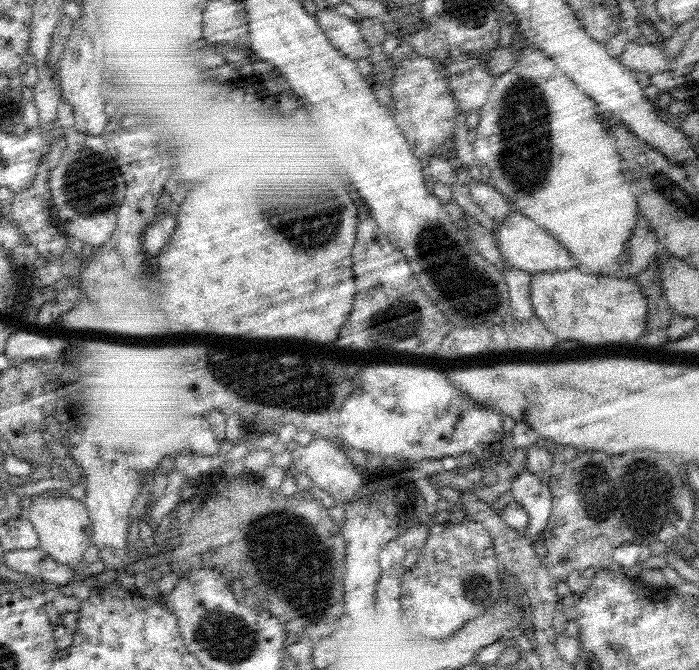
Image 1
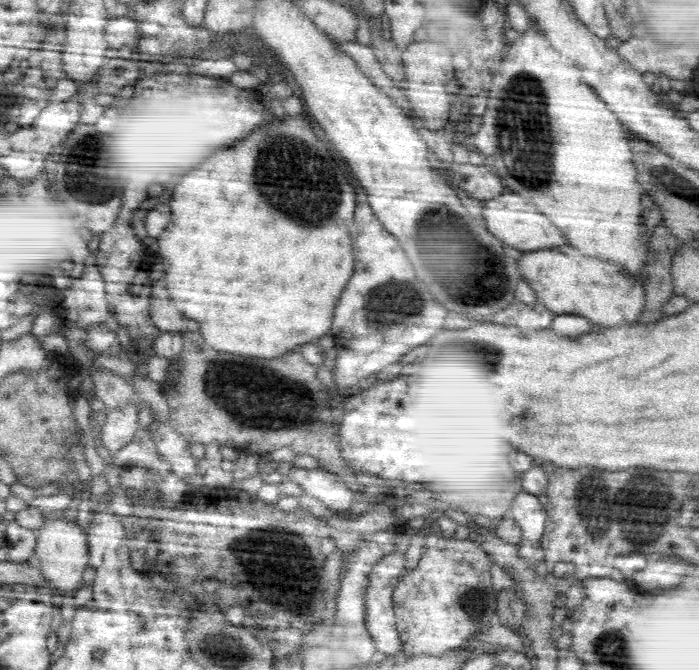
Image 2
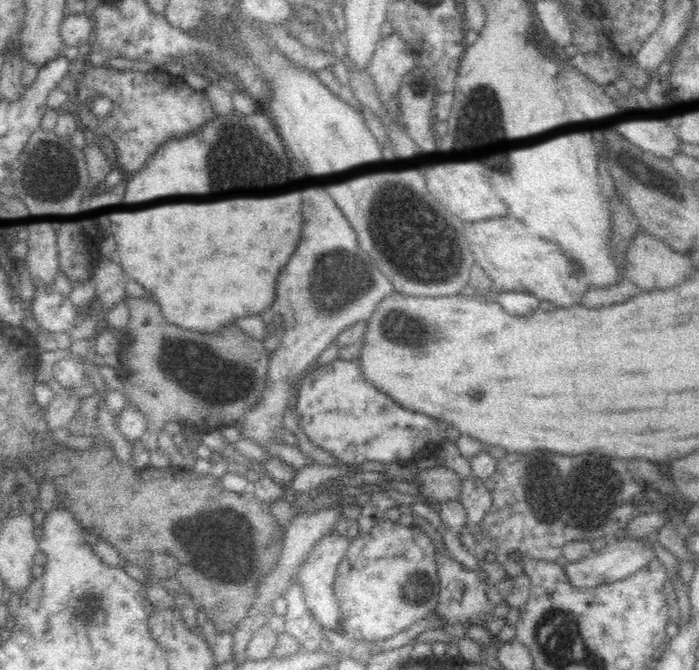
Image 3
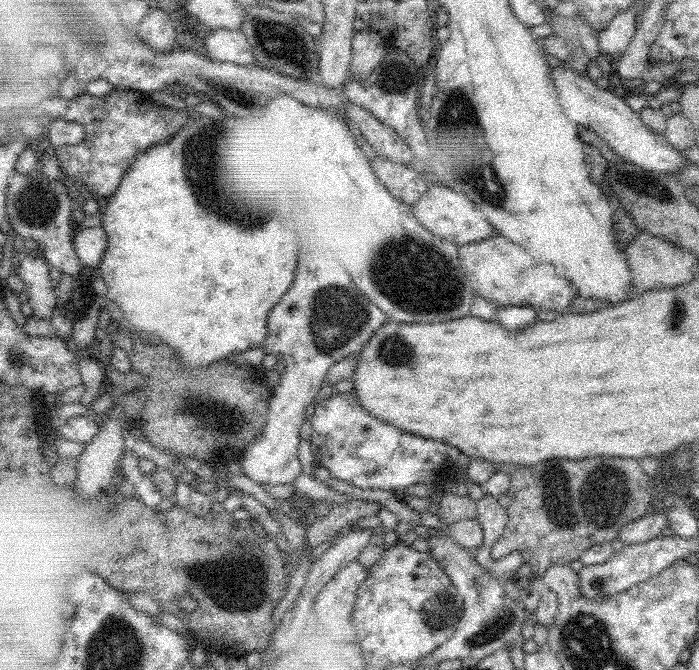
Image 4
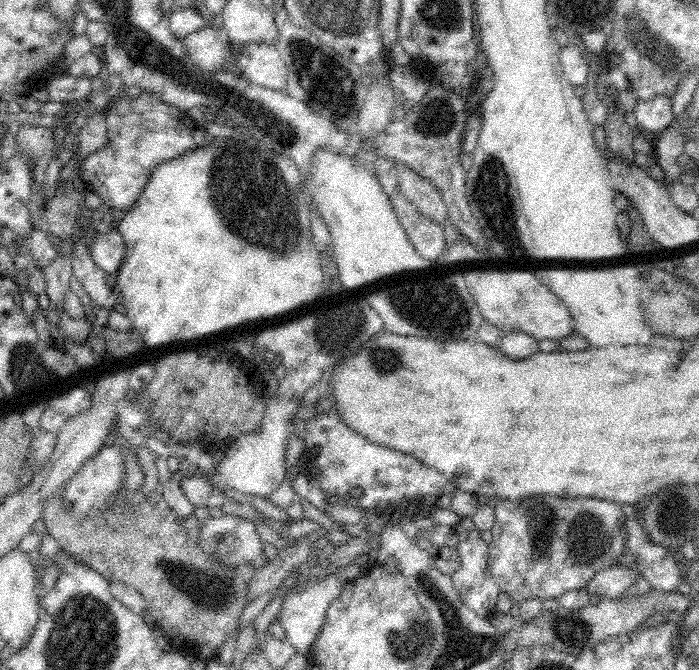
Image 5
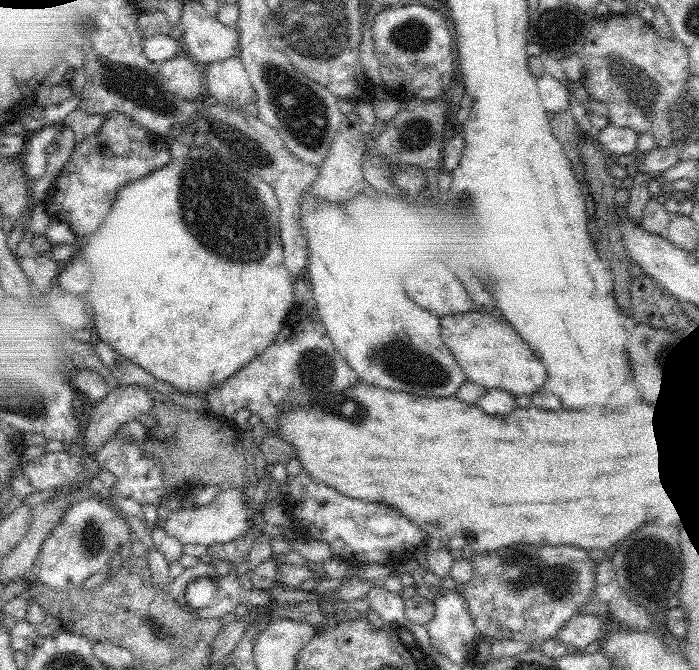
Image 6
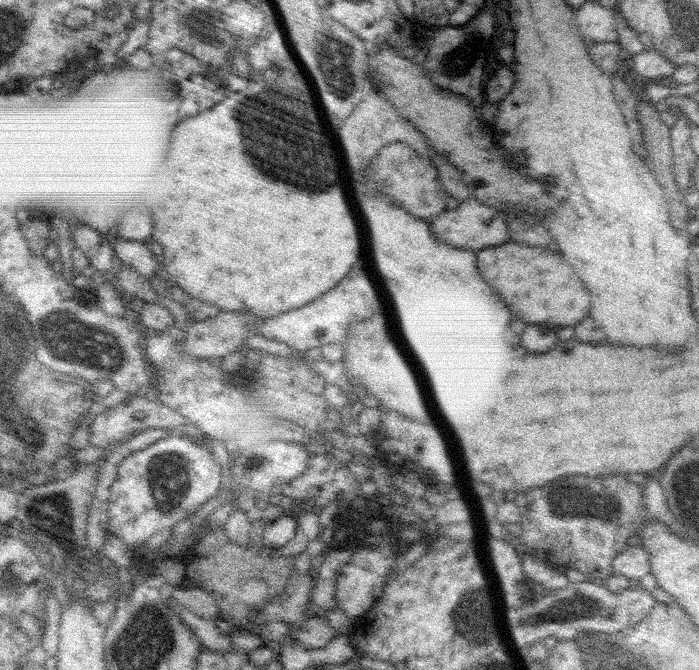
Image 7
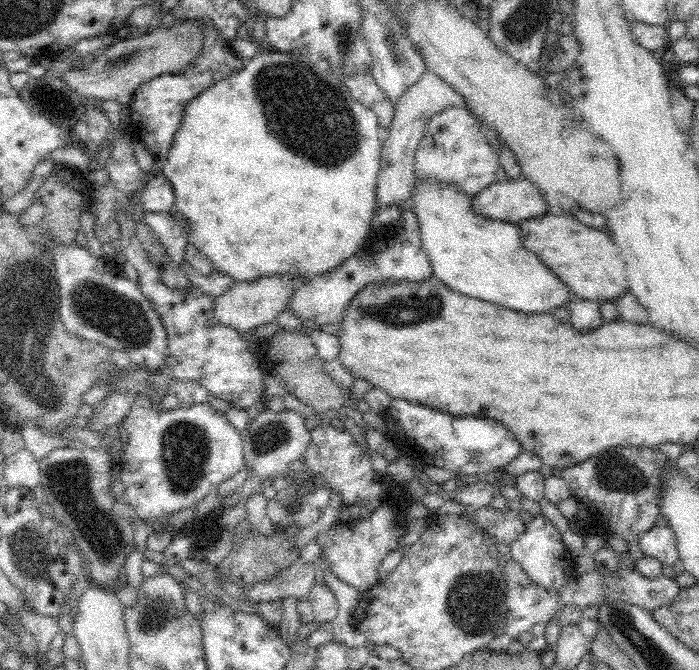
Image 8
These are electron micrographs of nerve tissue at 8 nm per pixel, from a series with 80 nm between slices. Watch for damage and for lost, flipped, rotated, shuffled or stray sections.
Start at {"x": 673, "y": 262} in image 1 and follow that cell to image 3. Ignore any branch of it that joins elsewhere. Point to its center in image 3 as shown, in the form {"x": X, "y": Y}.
{"x": 652, "y": 265}

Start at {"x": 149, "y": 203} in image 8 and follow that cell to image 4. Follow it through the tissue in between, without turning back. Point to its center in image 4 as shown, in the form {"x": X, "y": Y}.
{"x": 90, "y": 243}

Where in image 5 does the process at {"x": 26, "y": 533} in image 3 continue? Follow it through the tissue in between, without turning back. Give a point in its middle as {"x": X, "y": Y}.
{"x": 15, "y": 608}

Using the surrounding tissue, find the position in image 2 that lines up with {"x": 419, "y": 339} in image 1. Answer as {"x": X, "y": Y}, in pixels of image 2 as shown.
{"x": 422, "y": 315}

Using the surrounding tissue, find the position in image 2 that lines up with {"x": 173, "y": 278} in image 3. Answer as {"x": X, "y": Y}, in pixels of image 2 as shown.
{"x": 221, "y": 305}

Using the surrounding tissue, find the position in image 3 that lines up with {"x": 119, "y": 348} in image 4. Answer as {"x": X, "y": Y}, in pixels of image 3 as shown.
{"x": 116, "y": 300}

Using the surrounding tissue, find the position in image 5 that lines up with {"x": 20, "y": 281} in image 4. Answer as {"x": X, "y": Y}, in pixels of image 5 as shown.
{"x": 38, "y": 281}

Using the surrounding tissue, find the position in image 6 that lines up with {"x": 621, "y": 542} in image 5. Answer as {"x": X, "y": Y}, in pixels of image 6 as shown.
{"x": 599, "y": 589}

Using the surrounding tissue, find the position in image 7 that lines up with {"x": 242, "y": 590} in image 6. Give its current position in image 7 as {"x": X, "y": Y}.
{"x": 326, "y": 523}

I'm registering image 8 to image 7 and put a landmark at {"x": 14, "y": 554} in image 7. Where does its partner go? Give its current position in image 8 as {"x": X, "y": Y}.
{"x": 34, "y": 518}

